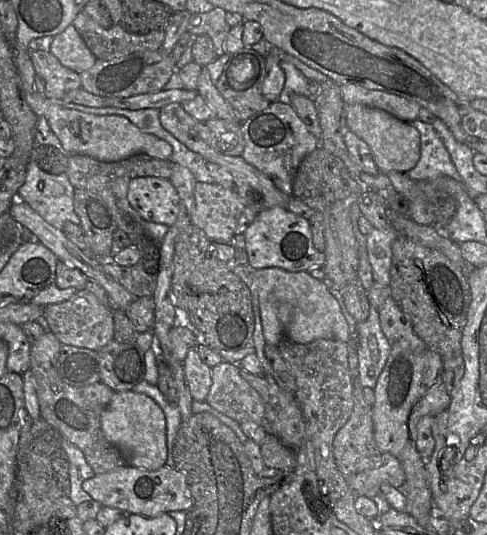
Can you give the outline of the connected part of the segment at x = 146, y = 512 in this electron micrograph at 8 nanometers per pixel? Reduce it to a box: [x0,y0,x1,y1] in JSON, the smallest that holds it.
[82,465,193,517]

